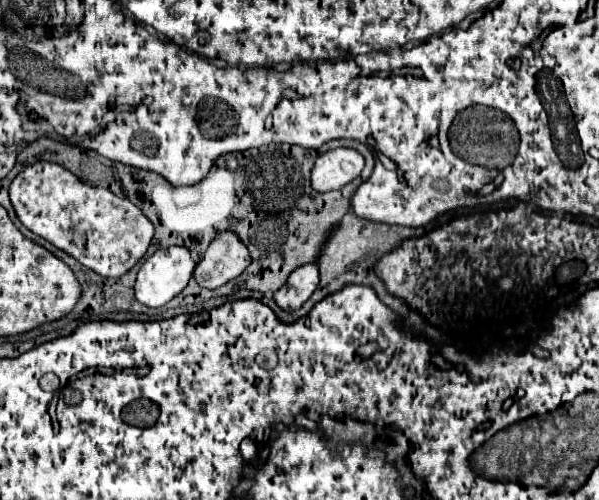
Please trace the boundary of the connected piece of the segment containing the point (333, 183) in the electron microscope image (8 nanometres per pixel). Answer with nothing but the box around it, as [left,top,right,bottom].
[311,148,363,192]

